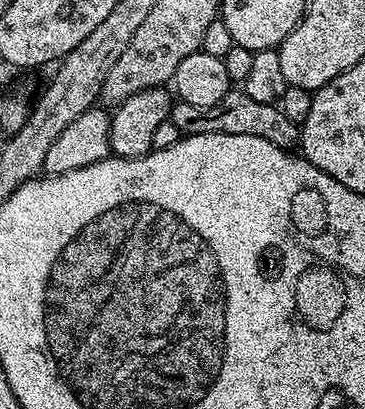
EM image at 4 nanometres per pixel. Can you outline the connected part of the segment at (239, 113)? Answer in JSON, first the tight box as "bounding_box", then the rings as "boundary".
{"bounding_box":[169,90,301,150],"boundary":[[[231,90],[215,106],[191,106],[191,102],[177,102],[169,109],[169,118],[182,136],[195,134],[251,134],[251,138],[267,138],[267,142],[275,142],[275,146],[286,150],[298,147],[301,130],[277,104],[255,102],[255,98],[247,98],[243,90]]]}

